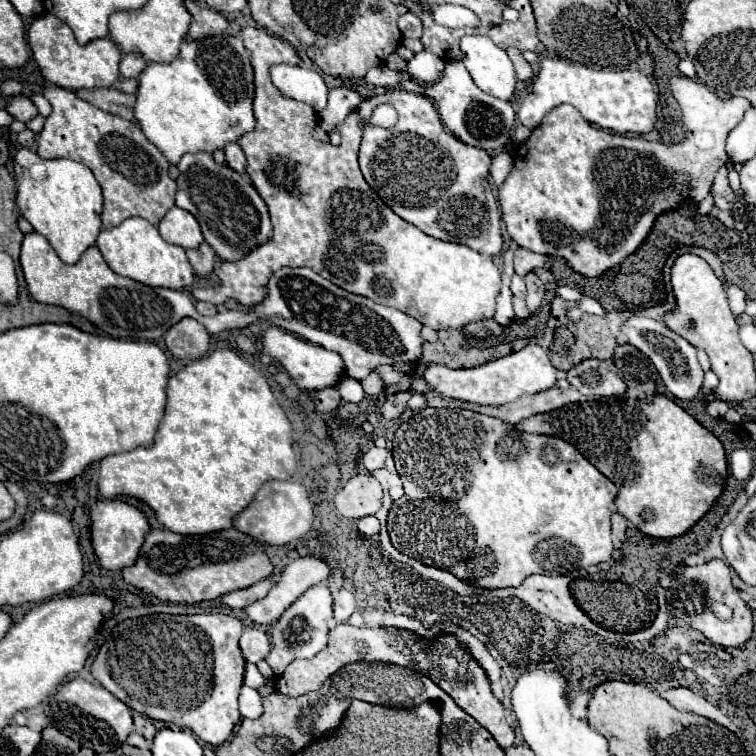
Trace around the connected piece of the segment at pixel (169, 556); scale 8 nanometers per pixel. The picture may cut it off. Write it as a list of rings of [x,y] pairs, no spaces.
[[[161,528],[147,532],[137,562],[123,568],[121,574],[131,586],[161,600],[195,604],[215,600],[233,590],[249,588],[273,576],[273,564],[265,554],[265,544],[237,528],[201,536],[181,536]]]

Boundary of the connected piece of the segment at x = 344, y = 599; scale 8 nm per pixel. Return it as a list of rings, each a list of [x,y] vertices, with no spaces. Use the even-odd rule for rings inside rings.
[[[341,590],[335,596],[335,606],[333,608],[335,608],[335,620],[337,622],[345,622],[353,614],[353,610],[355,610],[355,600],[353,600],[351,592]]]

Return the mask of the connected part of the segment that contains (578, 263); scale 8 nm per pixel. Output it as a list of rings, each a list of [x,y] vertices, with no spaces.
[[[673,76],[671,90],[681,106],[687,134],[681,144],[671,146],[597,128],[583,120],[571,104],[561,104],[545,114],[533,134],[513,152],[515,170],[499,186],[499,204],[507,234],[531,252],[565,258],[577,274],[597,278],[635,254],[661,214],[677,210],[685,202],[701,204],[713,186],[717,170],[727,164],[725,138],[743,120],[751,104],[745,98],[721,100],[703,82],[695,82],[687,76]]]

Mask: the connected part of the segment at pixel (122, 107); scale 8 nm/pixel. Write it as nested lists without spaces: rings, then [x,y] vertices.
[[[93,88],[93,90],[77,90],[77,96],[81,96],[83,100],[91,102],[93,106],[101,108],[103,112],[109,112],[113,116],[137,122],[133,116],[133,106],[137,96],[135,94],[125,94],[117,88]]]

